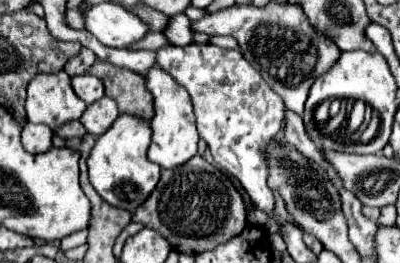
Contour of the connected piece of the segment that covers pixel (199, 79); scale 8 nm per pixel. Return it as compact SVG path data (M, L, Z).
M213 44L165 46L157 50L157 62L167 74L183 86L193 102L199 136L207 142L215 164L231 172L251 196L257 210L265 210L269 218L269 232L277 230L273 222L273 194L267 186L269 164L267 148L283 126L285 106L261 74L243 58L239 50L223 50Z

